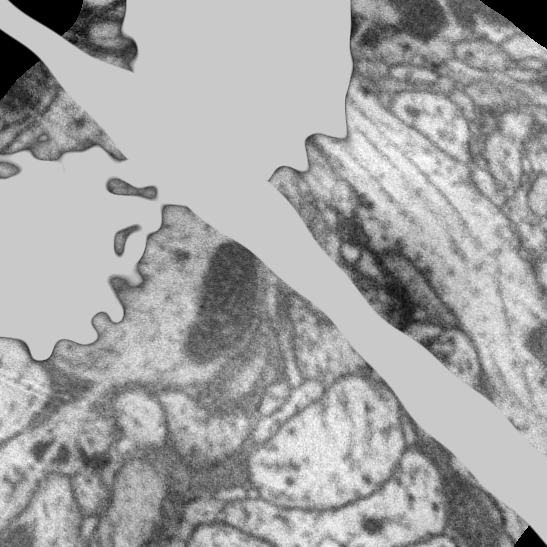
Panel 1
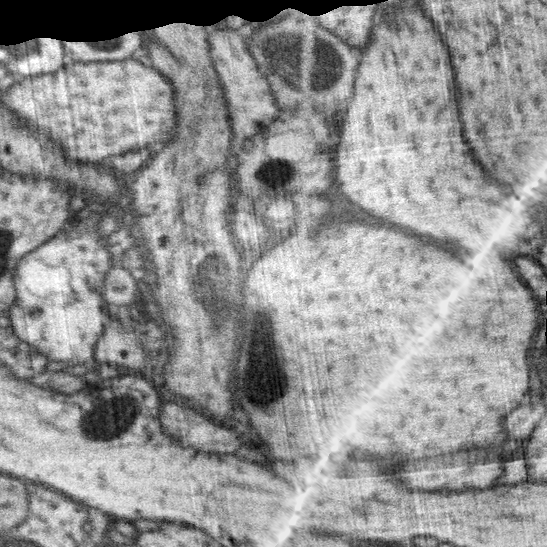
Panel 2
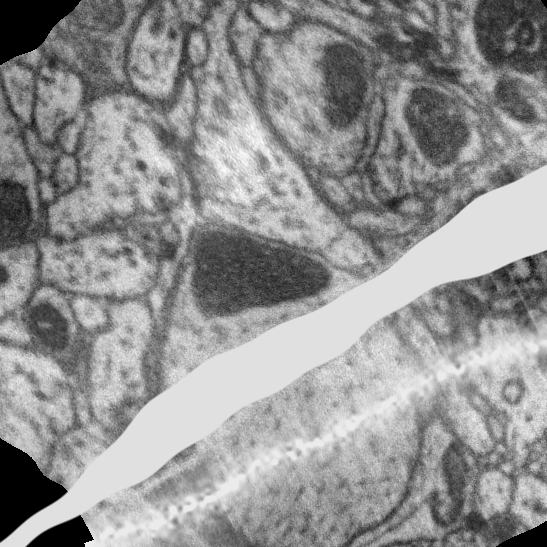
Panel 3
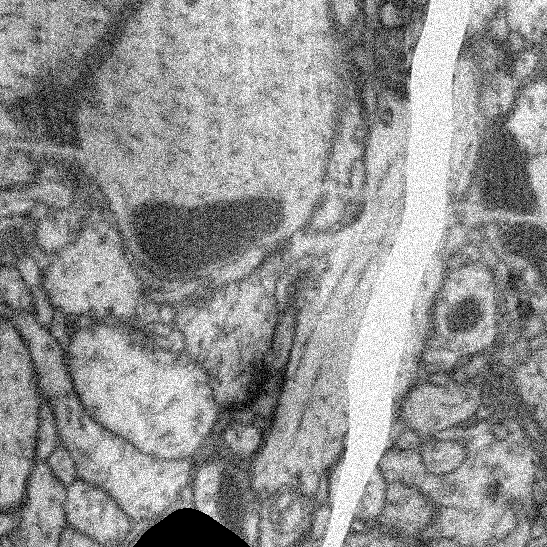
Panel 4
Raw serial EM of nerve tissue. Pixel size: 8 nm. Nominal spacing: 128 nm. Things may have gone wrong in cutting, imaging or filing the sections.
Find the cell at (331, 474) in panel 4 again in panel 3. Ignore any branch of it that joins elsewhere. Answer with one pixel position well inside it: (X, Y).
(273, 17)

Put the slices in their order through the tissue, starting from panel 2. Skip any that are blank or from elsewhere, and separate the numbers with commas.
2, 1, 4, 3

